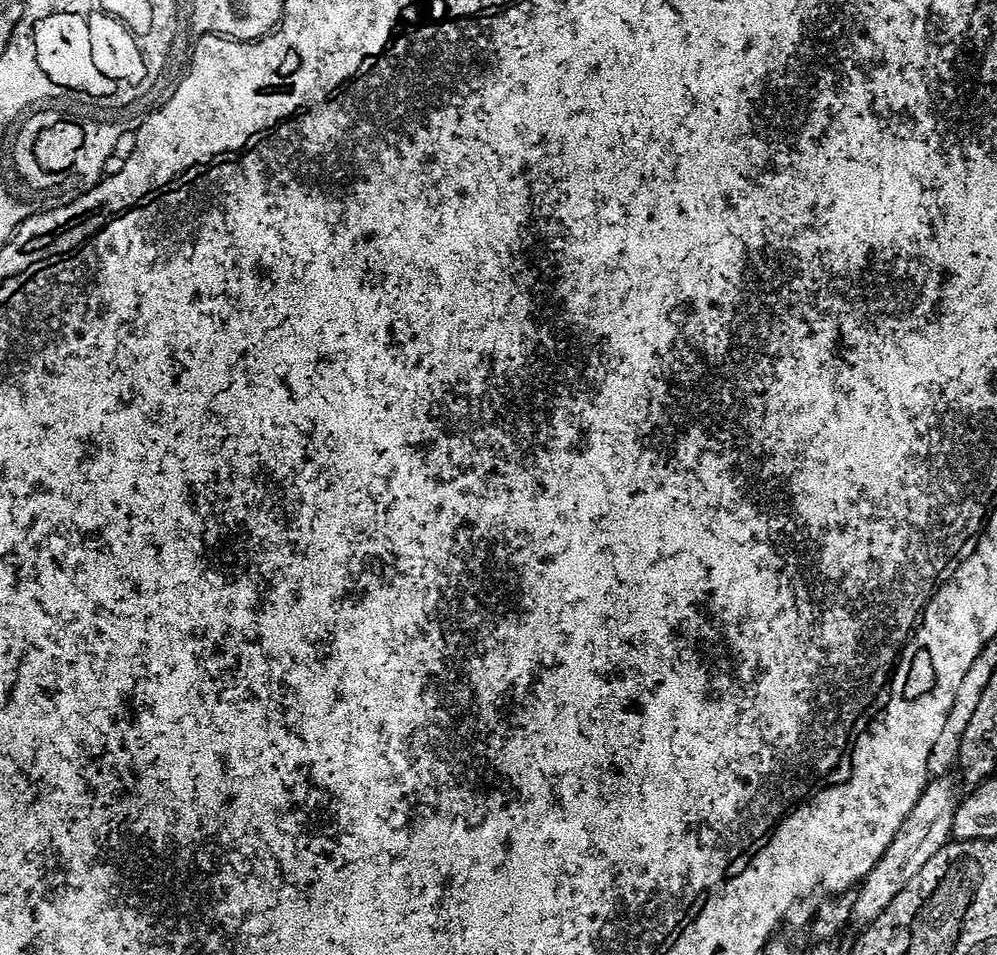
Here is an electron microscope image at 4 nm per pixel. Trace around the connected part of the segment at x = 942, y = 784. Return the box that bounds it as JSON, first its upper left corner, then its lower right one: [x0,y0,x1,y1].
[852,778,958,924]

